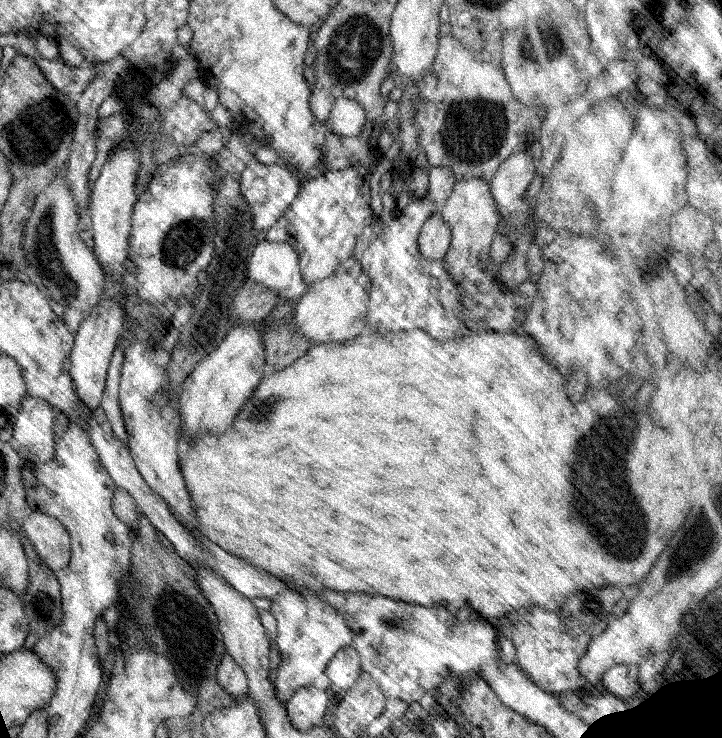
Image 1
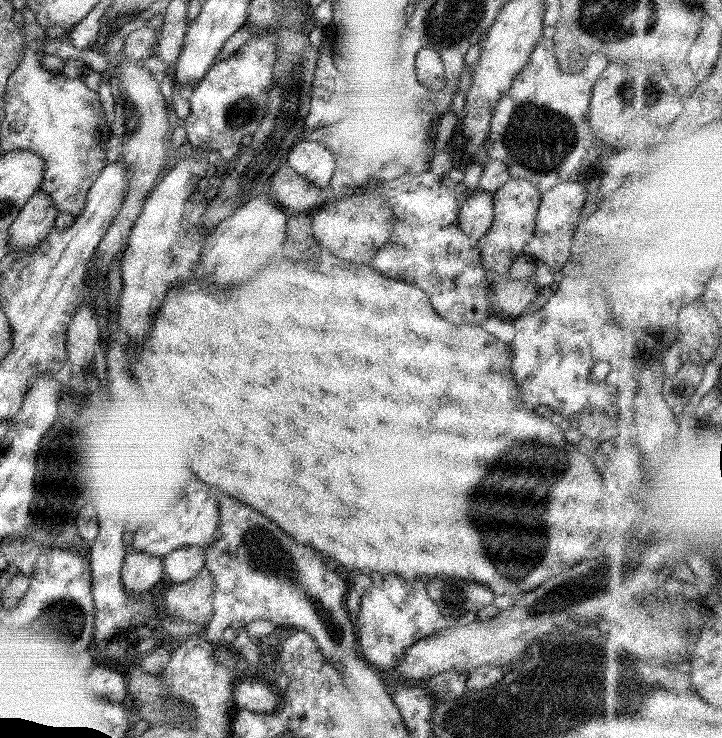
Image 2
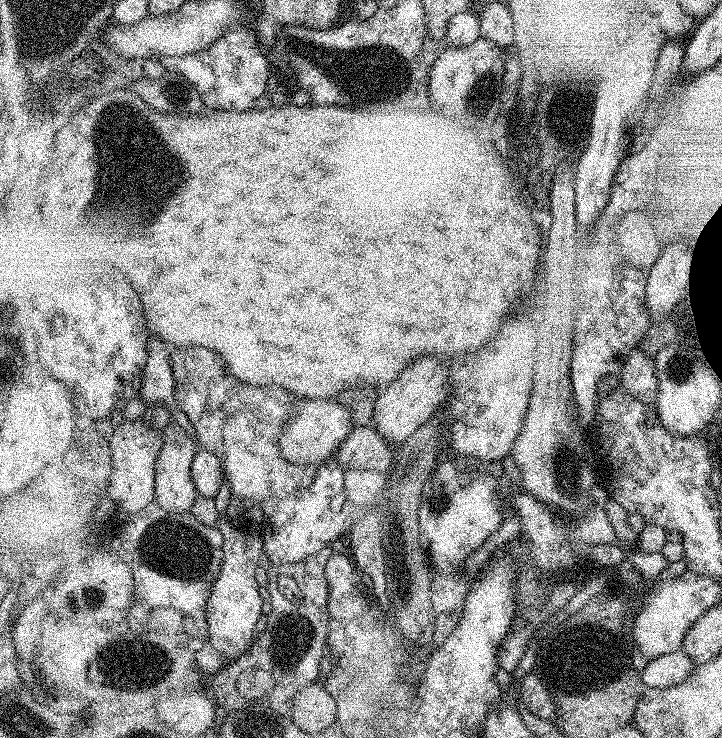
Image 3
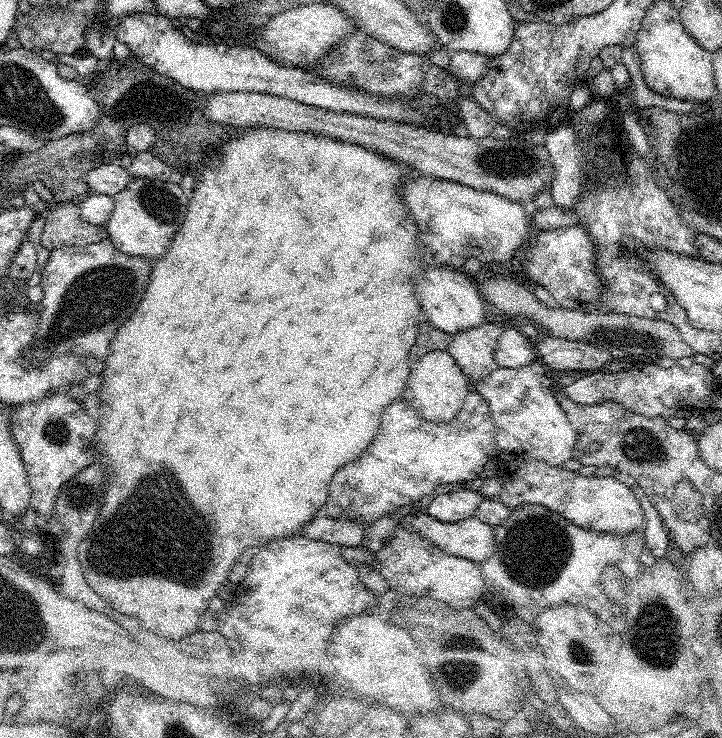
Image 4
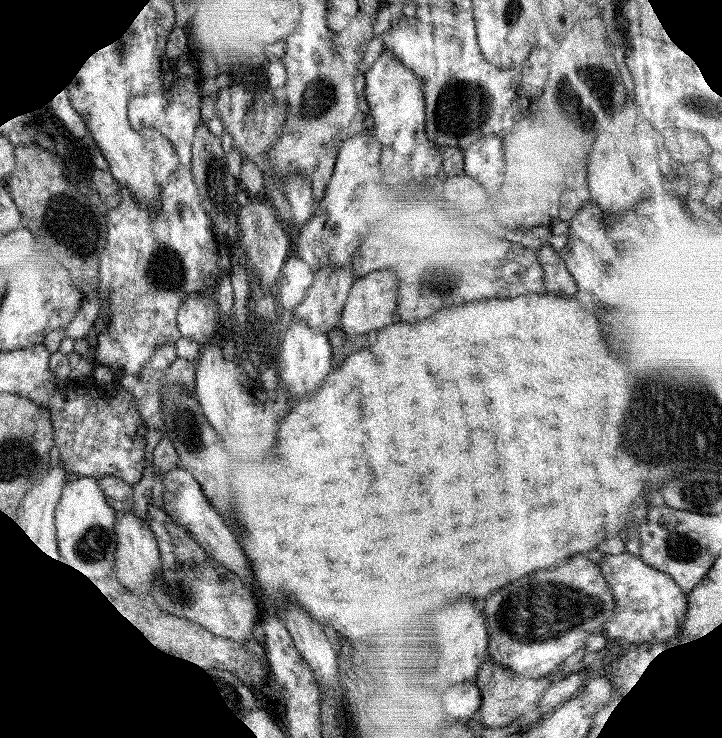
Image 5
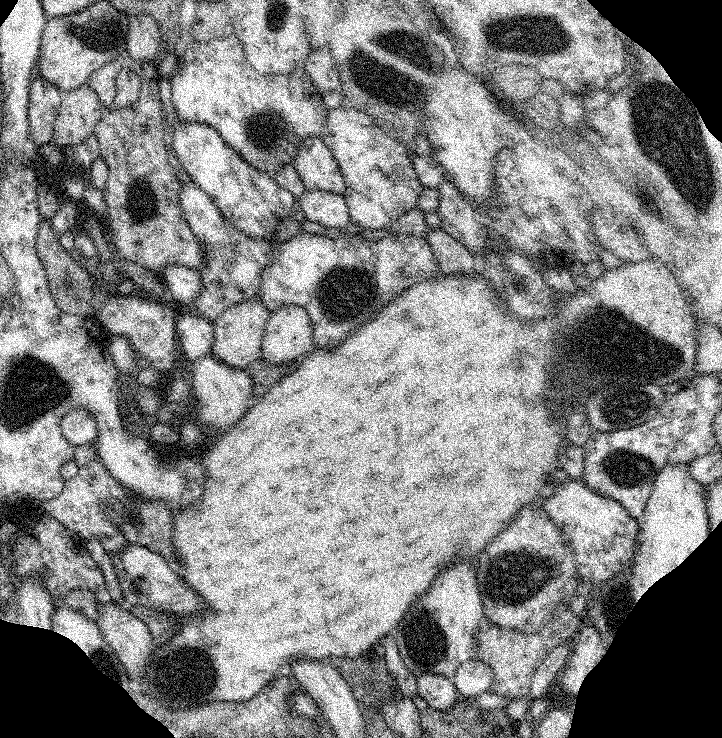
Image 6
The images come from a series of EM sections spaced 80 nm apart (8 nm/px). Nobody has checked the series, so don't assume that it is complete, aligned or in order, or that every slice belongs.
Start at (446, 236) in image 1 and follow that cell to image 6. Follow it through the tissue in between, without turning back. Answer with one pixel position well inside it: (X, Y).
(327, 208)

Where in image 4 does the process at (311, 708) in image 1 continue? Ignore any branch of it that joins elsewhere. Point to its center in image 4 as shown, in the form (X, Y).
(106, 180)

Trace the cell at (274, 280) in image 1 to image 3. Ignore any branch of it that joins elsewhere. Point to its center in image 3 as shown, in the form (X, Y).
(359, 486)

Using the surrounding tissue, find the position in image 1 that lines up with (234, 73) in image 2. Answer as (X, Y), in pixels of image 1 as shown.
(156, 211)

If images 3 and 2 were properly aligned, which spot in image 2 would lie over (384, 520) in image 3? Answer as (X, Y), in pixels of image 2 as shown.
(297, 116)

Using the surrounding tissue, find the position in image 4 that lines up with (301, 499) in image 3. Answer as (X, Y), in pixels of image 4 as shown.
(500, 417)

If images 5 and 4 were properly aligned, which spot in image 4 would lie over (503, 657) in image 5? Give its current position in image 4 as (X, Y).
(97, 247)

